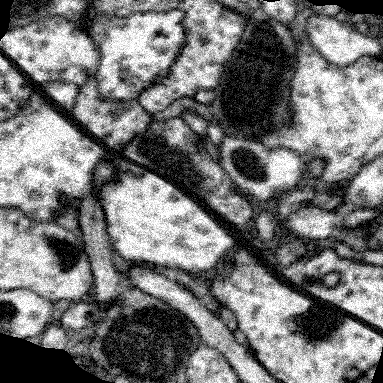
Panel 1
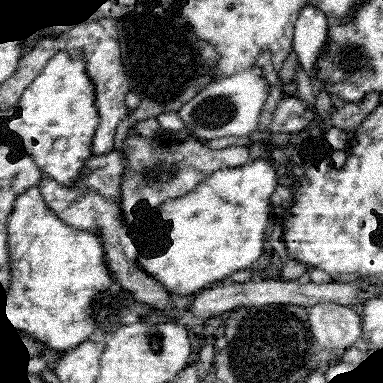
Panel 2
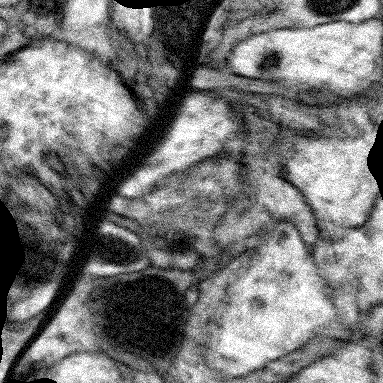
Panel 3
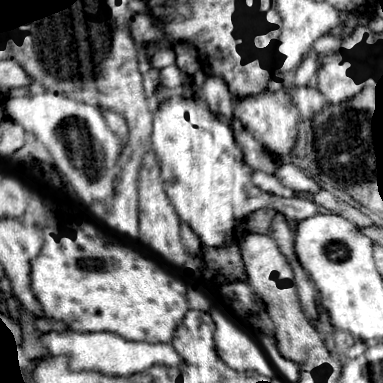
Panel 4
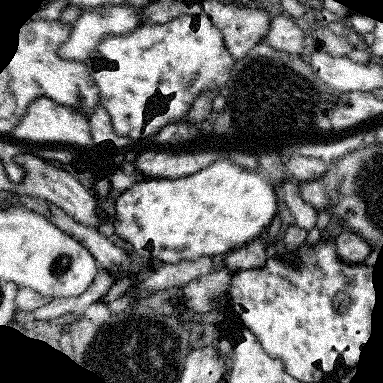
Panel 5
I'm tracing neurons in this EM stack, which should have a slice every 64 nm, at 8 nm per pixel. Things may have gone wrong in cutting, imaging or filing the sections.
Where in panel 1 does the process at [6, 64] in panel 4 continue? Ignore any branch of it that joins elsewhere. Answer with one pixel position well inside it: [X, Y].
[375, 180]

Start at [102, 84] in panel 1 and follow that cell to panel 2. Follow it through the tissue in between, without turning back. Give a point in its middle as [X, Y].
[55, 117]

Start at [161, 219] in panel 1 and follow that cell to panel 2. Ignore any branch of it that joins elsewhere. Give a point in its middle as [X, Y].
[216, 229]

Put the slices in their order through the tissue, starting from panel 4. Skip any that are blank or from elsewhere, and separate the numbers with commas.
4, 5, 3, 2, 1

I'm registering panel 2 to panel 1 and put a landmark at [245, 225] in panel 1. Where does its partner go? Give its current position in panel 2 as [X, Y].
[250, 159]

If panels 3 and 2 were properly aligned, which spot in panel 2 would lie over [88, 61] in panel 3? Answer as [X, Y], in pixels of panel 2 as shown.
[359, 267]

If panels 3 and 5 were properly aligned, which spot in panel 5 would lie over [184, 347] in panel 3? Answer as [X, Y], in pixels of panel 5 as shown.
[235, 57]

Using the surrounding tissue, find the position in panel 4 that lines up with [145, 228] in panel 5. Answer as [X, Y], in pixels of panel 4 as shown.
[236, 208]

